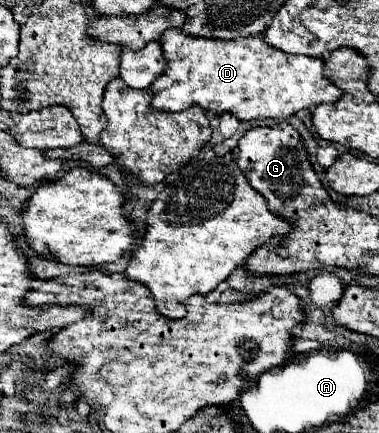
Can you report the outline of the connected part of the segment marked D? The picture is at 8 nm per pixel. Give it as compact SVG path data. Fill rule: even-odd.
M167 29L159 39L167 57L167 71L155 79L153 107L183 111L195 103L213 113L233 113L241 121L285 119L301 109L337 101L343 91L325 77L325 61L289 55L265 43L263 35L239 39L209 39Z

